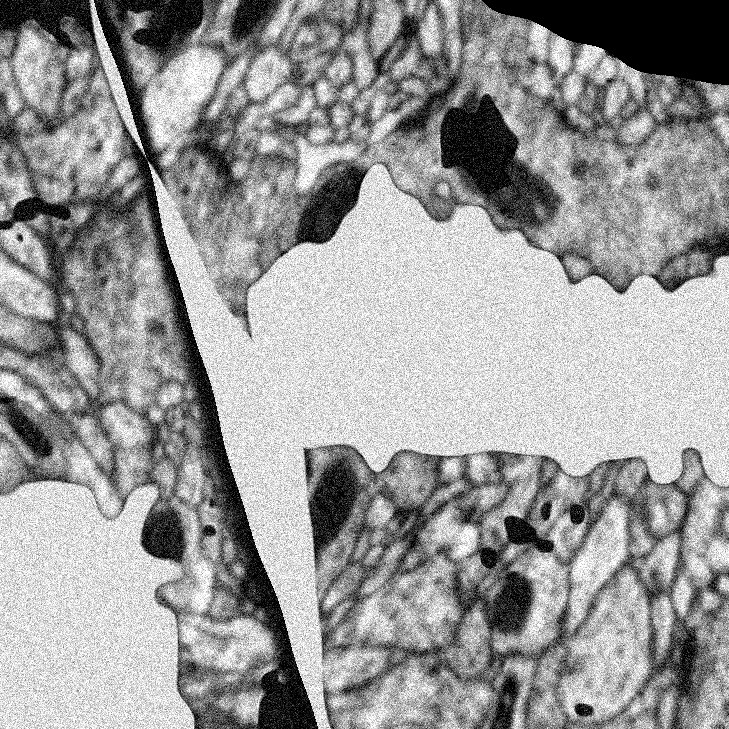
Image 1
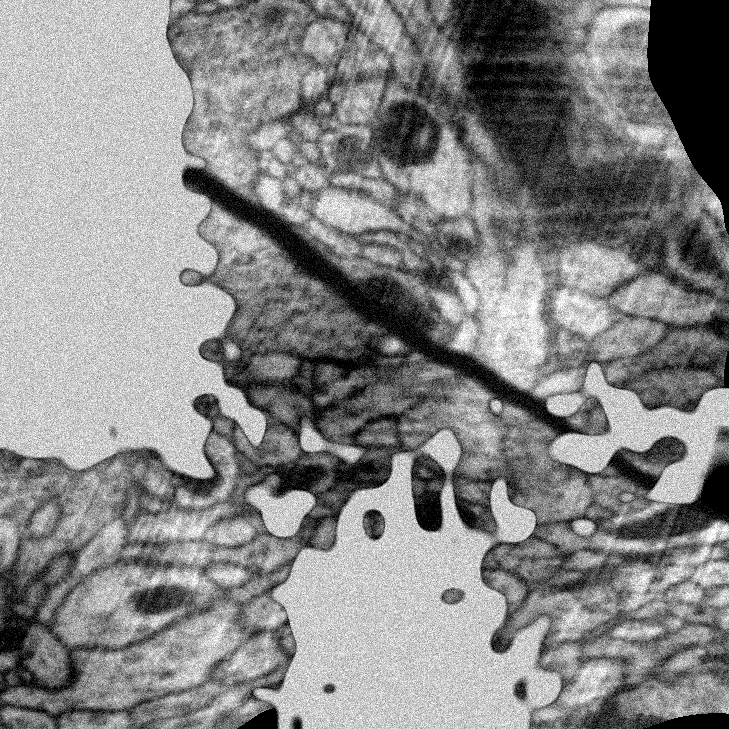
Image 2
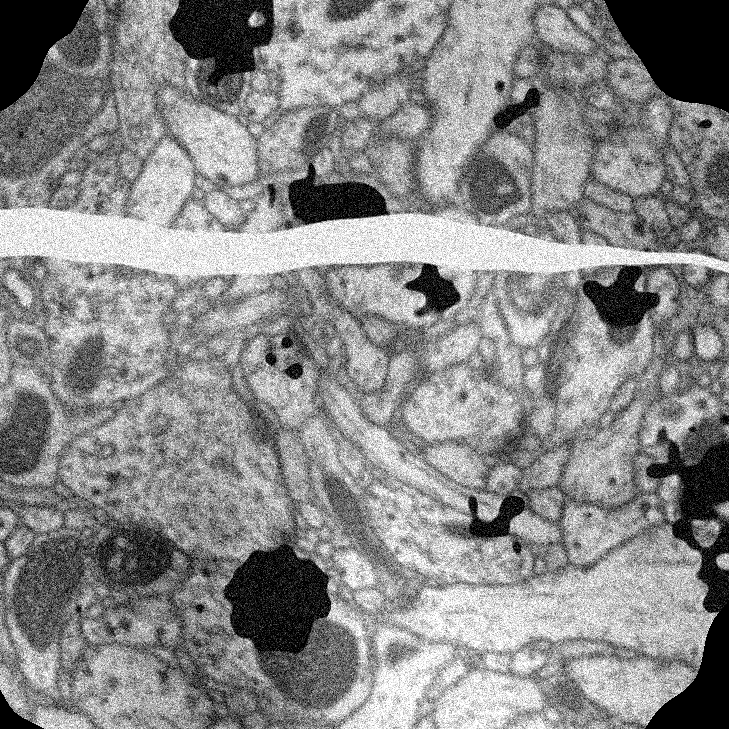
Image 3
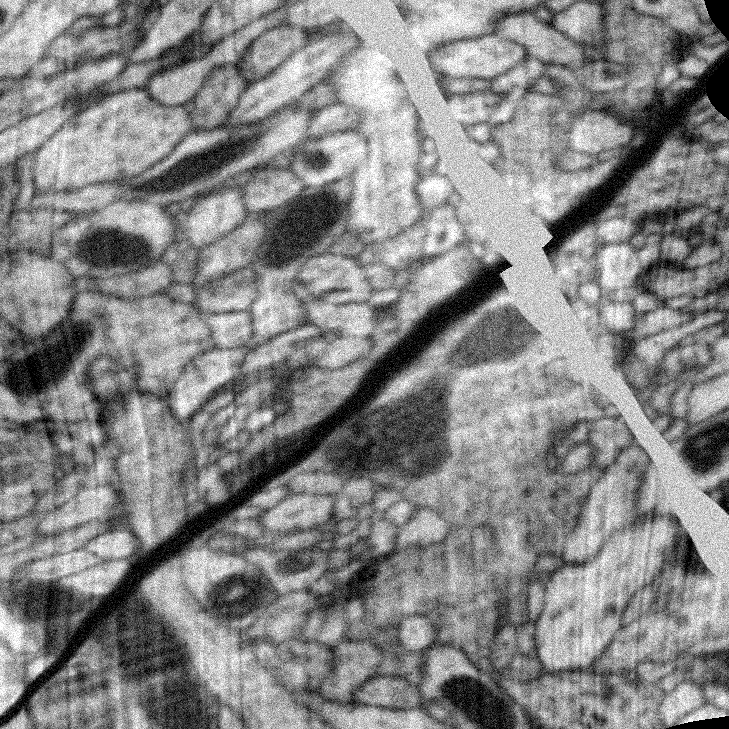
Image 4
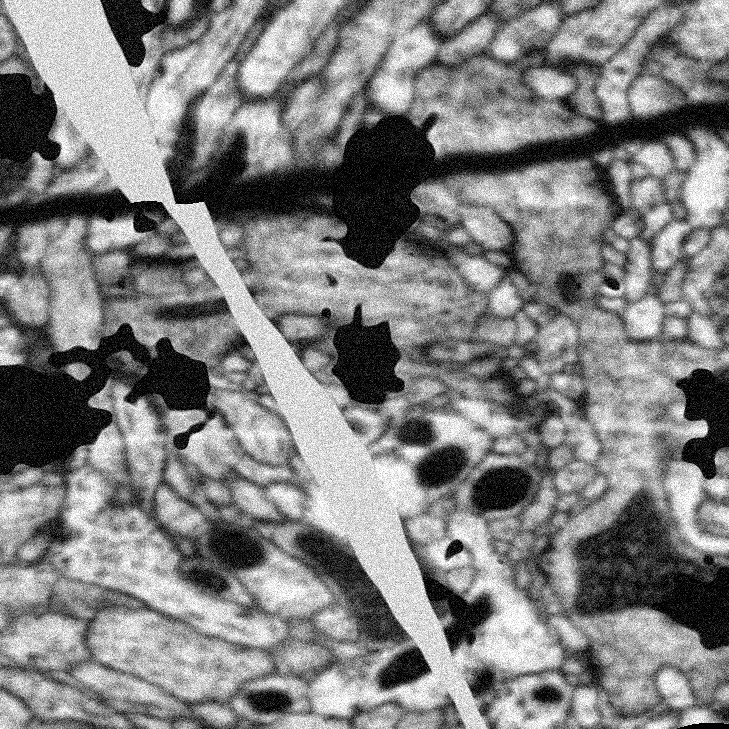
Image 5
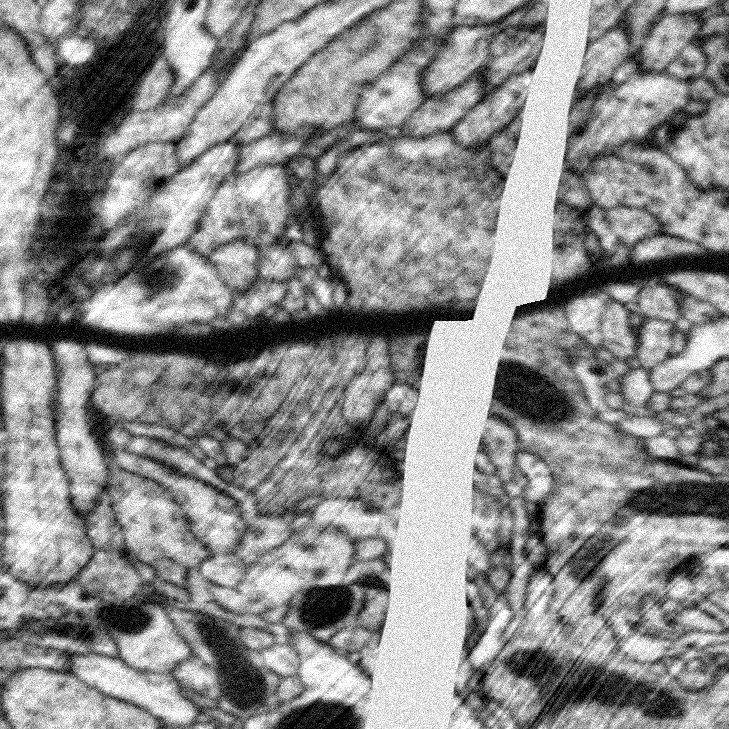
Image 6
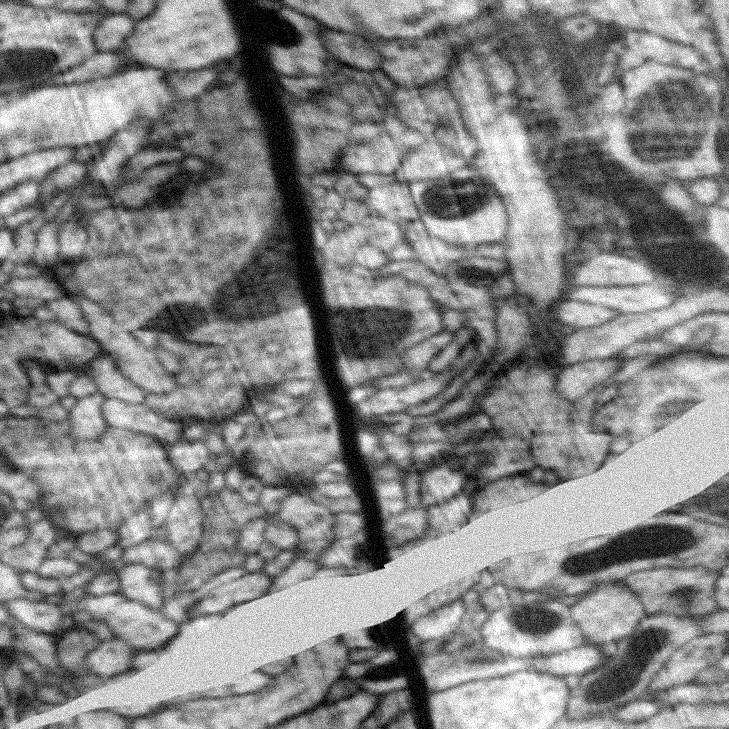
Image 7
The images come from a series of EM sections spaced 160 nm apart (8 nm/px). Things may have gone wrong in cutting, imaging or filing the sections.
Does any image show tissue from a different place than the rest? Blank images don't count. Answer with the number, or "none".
3

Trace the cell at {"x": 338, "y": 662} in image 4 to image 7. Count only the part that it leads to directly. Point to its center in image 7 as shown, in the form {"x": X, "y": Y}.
{"x": 414, "y": 63}

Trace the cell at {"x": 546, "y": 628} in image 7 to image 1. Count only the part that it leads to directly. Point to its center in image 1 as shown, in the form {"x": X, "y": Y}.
{"x": 525, "y": 601}

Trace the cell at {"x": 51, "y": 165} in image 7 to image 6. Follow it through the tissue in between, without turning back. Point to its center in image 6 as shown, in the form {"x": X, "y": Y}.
{"x": 659, "y": 304}

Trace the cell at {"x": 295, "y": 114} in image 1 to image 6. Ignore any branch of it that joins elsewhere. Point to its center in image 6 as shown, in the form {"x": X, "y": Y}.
{"x": 617, "y": 340}

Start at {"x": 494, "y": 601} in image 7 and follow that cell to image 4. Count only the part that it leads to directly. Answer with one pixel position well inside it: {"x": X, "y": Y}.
{"x": 154, "y": 279}

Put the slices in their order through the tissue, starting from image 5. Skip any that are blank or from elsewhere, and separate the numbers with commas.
5, 6, 1, 2, 4, 7

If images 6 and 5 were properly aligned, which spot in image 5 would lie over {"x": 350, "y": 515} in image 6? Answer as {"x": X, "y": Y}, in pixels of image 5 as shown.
{"x": 479, "y": 416}

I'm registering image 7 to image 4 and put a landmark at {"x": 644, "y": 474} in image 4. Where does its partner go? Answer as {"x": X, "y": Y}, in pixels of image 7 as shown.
{"x": 83, "y": 136}

